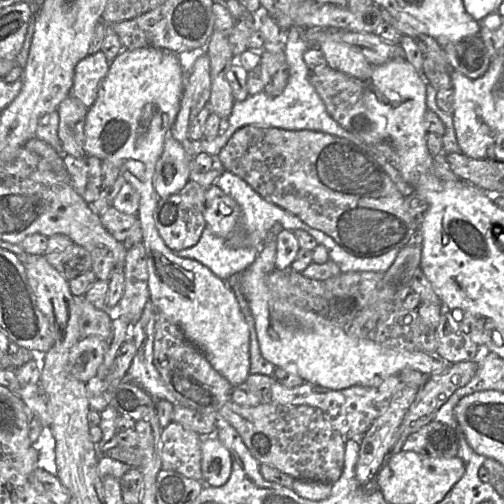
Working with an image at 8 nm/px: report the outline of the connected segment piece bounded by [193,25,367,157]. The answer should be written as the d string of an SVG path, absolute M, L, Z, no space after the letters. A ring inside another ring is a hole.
M292 25L287 31L285 56L289 67L289 79L284 91L276 97L272 97L265 91L262 91L255 95L249 95L241 102L235 102L229 118L227 120L221 119L220 134L217 137L214 139L204 137L199 141L193 141L197 146L197 152L204 151L213 157L217 157L235 131L243 126L252 124L277 127L285 130L324 130L367 147L367 143L364 140L353 135L327 111L322 98L313 86L310 80L310 70L304 61L304 53L311 45L305 37L307 29Z

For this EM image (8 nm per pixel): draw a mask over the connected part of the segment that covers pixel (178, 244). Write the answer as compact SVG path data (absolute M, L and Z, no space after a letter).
M190 180L180 191L164 198L158 197L154 212L156 228L160 237L172 251L178 252L189 248L195 245L201 237L207 226L204 218L207 188Z

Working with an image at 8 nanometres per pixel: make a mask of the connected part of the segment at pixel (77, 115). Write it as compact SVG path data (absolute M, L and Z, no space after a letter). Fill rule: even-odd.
M71 94L57 107L59 114L58 136L67 155L84 156L84 125L88 108Z

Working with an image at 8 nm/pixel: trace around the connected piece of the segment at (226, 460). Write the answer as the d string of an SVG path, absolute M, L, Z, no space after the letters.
M202 437L203 482L211 486L224 485L232 471L232 458L229 450L215 437Z

